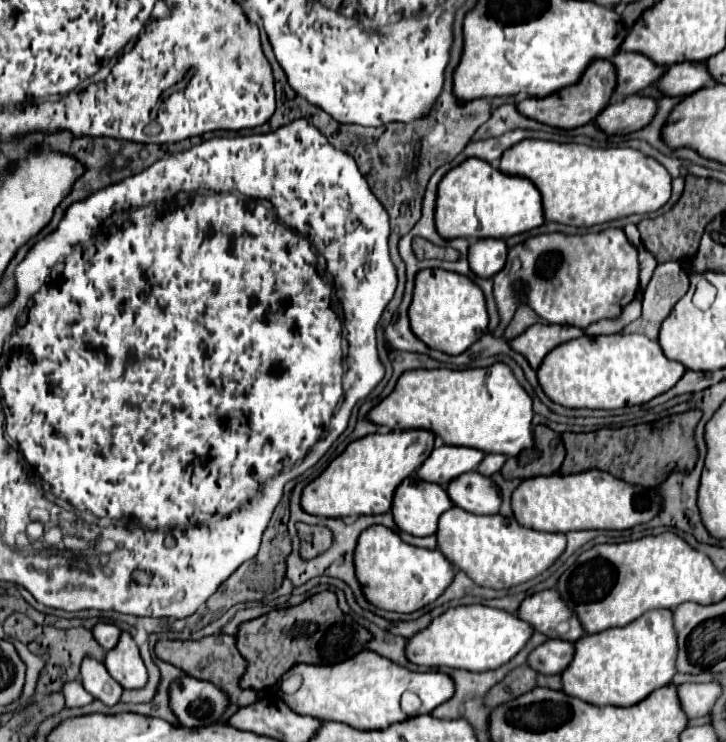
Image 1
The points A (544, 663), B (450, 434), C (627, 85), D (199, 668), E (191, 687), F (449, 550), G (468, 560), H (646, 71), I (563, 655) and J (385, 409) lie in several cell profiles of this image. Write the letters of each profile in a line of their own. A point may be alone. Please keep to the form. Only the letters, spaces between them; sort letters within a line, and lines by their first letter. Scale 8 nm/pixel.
A I
B J
C H
D
E
F G

